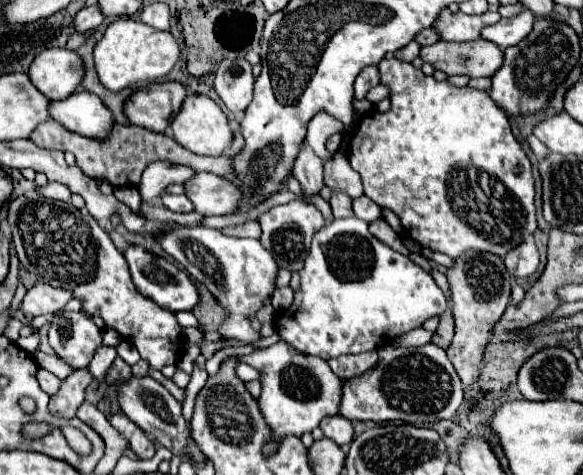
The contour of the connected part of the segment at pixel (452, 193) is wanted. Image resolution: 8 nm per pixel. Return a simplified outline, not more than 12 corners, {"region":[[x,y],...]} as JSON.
{"region":[[382,58],[348,160],[420,246],[506,256],[532,164],[486,92]]}

